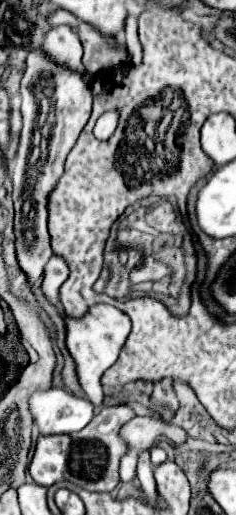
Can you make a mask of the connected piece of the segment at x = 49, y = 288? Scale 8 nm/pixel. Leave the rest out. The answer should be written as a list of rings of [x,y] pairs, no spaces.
[[[53,254],[51,260],[49,260],[47,266],[45,266],[43,292],[45,292],[45,296],[47,296],[55,306],[59,306],[59,308],[61,308],[61,304],[59,304],[59,288],[61,288],[61,284],[65,282],[67,272],[69,272],[69,270],[67,270],[67,262],[63,260],[63,256]]]

